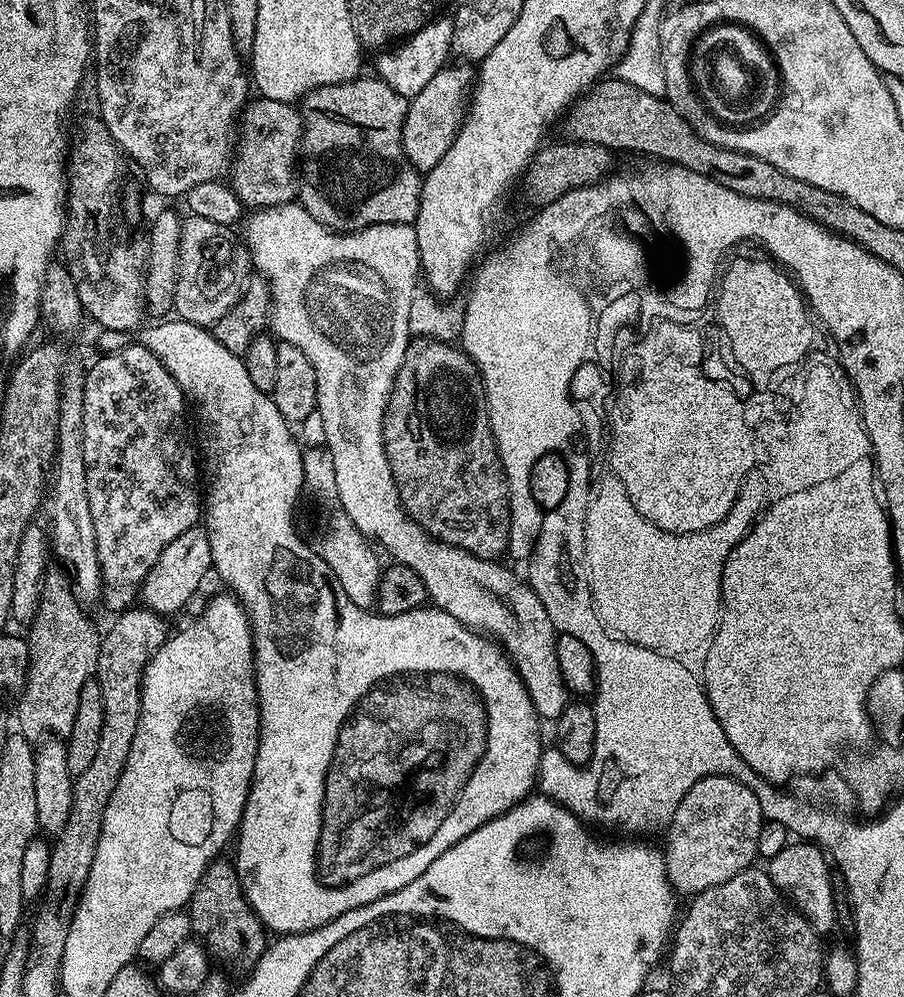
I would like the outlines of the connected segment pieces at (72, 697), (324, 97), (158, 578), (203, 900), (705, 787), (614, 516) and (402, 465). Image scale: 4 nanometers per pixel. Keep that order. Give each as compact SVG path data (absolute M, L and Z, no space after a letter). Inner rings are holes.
M64 570L44 573L40 592L40 604L35 619L30 624L32 633L27 633L28 641L28 677L24 683L24 691L19 693L20 705L16 708L16 720L20 723L19 735L33 742L43 741L45 738L66 738L74 726L74 718L78 715L78 700L82 698L82 688L88 680L96 675L98 654L102 639L101 629L92 625L87 616L85 605L76 598L72 590L69 573Z
M369 74L363 78L347 80L334 86L322 86L308 93L302 100L302 115L304 117L304 138L302 141L302 159L298 164L298 172L302 177L302 187L298 192L298 202L313 216L322 226L331 228L334 232L357 232L363 228L369 228L375 224L412 224L420 209L420 195L424 181L421 173L406 158L403 146L402 126L406 122L409 97L398 94L385 80Z
M197 526L186 530L186 534L178 534L166 550L158 558L158 562L146 574L144 585L140 587L139 599L143 607L156 612L158 615L168 618L171 612L180 612L192 600L192 595L200 588L200 583L207 578L208 572L213 571L212 551L210 550L210 538L203 527Z
M224 858L217 859L206 870L200 879L200 885L194 890L186 911L192 917L192 930L199 943L208 950L209 957L228 960L228 964L236 972L247 974L255 968L266 947L266 929L256 912L244 897L240 885L240 877L235 867ZM200 935L200 936L199 936Z
M707 776L694 782L690 794L682 798L674 818L668 821L668 841L662 844L668 881L677 893L695 894L753 867L765 823L762 801L754 798L754 790L742 786L742 782L729 776Z
M584 500L584 520L580 522L580 540L588 544L588 560L592 563L592 587L596 592L596 606L600 604L600 616L617 628L624 636L638 640L642 644L666 651L668 656L676 656L683 665L704 666L710 642L720 625L722 601L722 578L718 578L718 568L710 564L718 562L696 562L688 560L680 552L681 530L668 530L640 512L640 516L630 508L628 502L618 500L618 508L612 512L602 512L604 508L588 508L590 502Z
M428 336L415 337L409 343L388 398L384 445L400 500L416 524L421 524L435 540L466 550L483 560L496 560L507 553L511 538L507 476L490 426L484 381L463 347Z

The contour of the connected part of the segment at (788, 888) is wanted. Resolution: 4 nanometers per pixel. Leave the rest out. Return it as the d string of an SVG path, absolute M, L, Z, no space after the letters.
M789 842L778 854L767 857L766 871L774 886L808 919L808 925L818 934L825 934L837 927L834 894L831 893L833 869L826 853L811 842Z

